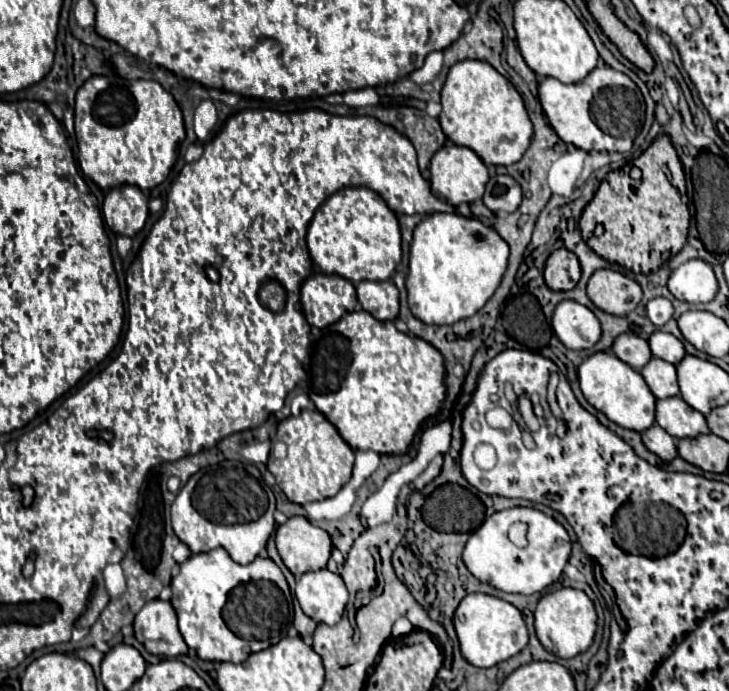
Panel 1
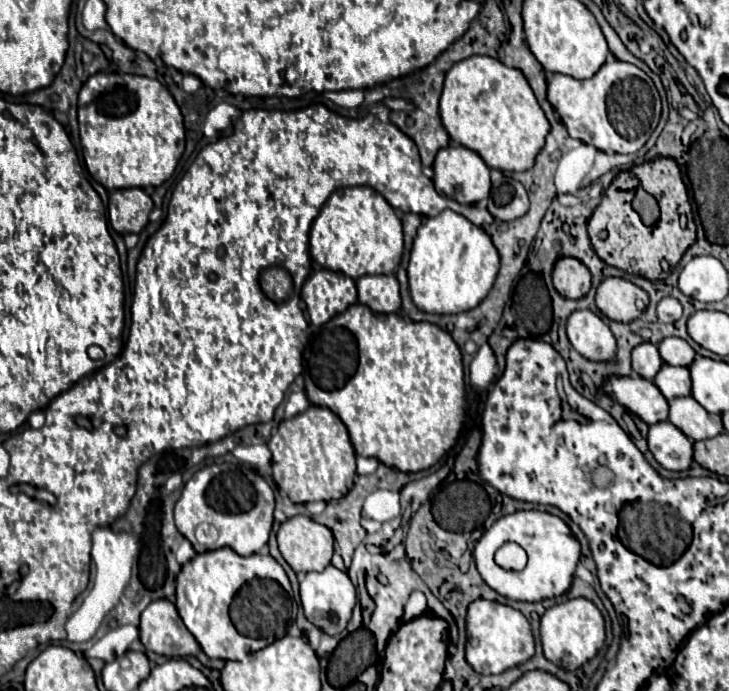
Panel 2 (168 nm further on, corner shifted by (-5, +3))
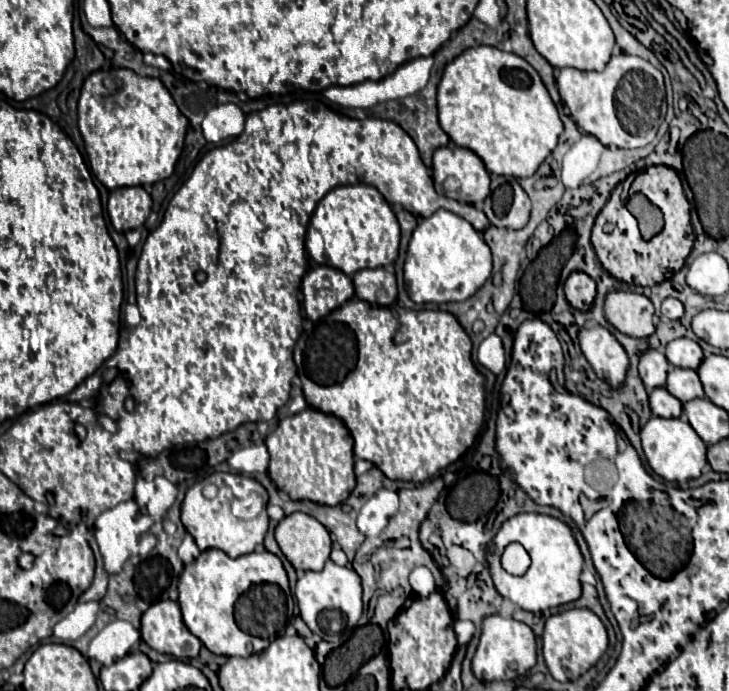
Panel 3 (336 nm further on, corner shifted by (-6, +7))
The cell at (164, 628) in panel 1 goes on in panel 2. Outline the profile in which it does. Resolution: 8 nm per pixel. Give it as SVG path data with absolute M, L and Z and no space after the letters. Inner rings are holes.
M155 600L143 610L139 638L147 650L167 658L195 656L199 652L197 640L185 628L175 604L169 600Z

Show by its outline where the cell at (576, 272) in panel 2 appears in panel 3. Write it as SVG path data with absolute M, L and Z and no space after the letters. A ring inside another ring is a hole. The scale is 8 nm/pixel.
M572 272L564 284L566 300L576 308L576 310L590 310L592 302L596 298L596 284L586 276L584 272Z

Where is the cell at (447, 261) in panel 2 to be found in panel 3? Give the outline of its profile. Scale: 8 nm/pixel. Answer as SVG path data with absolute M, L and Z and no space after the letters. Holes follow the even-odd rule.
M438 210L430 218L420 218L410 238L404 262L404 280L408 286L408 294L416 304L466 300L488 280L490 272L490 248L486 248L486 242L470 222L448 210Z

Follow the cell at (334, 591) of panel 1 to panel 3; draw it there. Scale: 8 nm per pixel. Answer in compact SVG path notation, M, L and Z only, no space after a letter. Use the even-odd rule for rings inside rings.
M328 560L320 572L304 572L296 582L294 596L298 600L300 616L306 626L326 642L344 644L352 636L362 616L360 576L352 568L338 566L332 560Z

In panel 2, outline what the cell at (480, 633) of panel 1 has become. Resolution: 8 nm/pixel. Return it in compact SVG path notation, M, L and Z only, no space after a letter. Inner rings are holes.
M485 598L473 600L467 608L467 644L465 658L479 674L499 674L529 660L535 652L535 639L527 618L505 604Z

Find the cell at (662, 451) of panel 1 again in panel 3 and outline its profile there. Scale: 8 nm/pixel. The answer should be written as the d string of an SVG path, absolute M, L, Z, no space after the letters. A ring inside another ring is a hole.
M652 416L648 424L642 428L642 448L646 454L646 460L650 468L662 476L668 482L688 482L702 474L702 468L706 466L706 444L702 438L694 432L690 422L680 418L660 418Z

